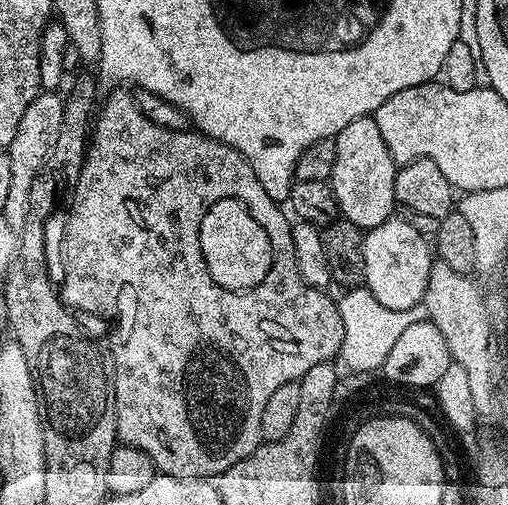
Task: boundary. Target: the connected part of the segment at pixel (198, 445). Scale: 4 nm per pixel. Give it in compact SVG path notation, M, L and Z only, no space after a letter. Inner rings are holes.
M124 85L113 87L116 88L105 99L103 96L102 106L91 124L86 154L78 168L80 176L77 177L76 188L72 191L72 204L68 207L68 220L64 223L64 240L60 243L60 255L64 258L62 298L69 308L77 312L89 311L90 314L101 315L104 319L116 319L116 328L112 331L110 387L114 392L116 405L117 440L123 446L142 449L142 453L150 457L150 461L161 475L178 479L212 479L230 469L230 465L254 453L254 449L260 446L262 409L266 400L274 394L274 389L297 382L303 375L310 373L314 365L332 363L340 355L340 347L343 345L342 317L339 315L337 300L331 299L327 290L309 287L298 273L289 216L286 211L284 216L284 211L280 208L283 206L272 199L266 189L262 189L258 177L254 177L254 169L250 169L248 162L230 144L220 139L211 139L195 129L171 131L168 127L154 125L154 121L146 121L146 117L142 117L139 112L138 105L134 105L132 91ZM223 198L234 198L244 203L246 210L266 231L273 249L273 263L269 272L266 273L265 279L250 291L224 291L211 279L206 261L203 260L202 246L199 245L199 227L206 211Z

